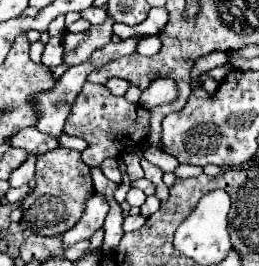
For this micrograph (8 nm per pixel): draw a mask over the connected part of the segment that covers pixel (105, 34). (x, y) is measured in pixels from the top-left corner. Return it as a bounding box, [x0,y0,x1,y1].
[63,18,113,66]

